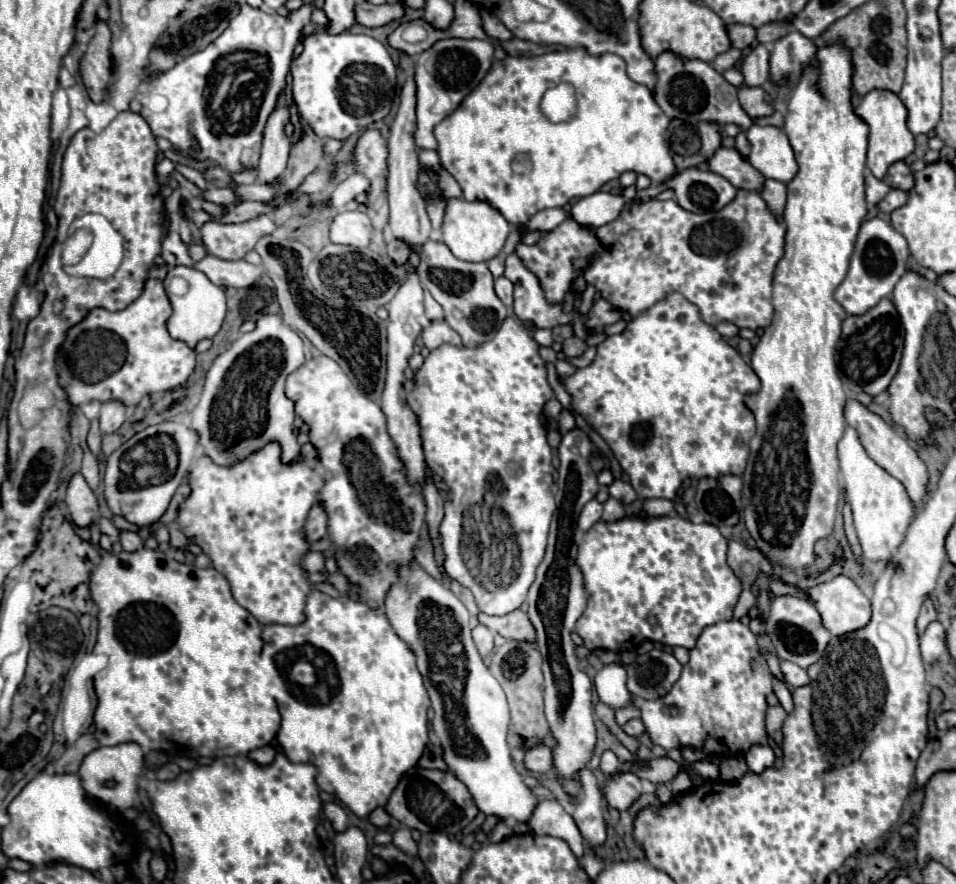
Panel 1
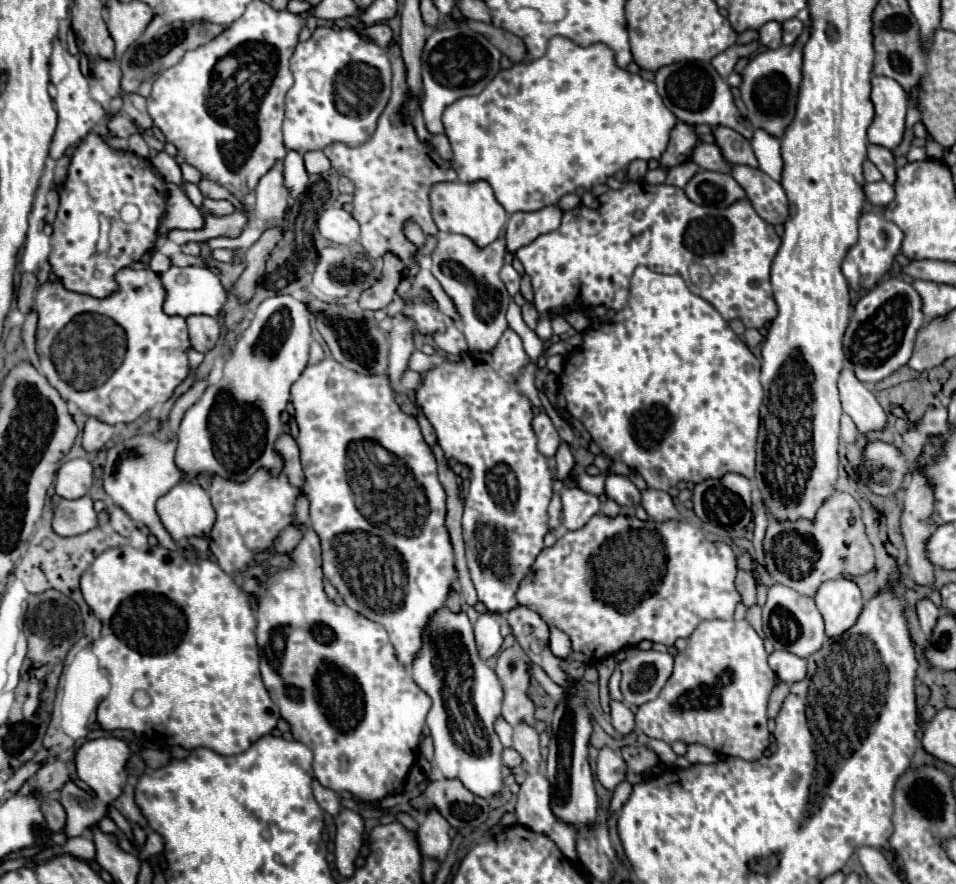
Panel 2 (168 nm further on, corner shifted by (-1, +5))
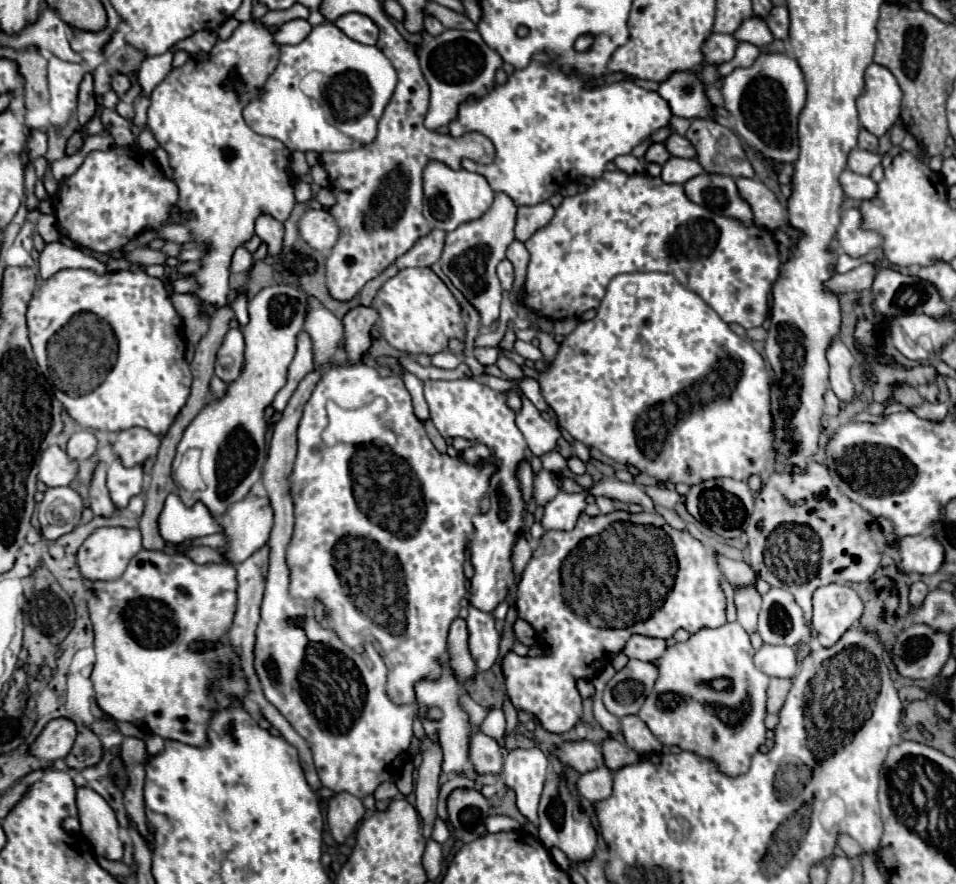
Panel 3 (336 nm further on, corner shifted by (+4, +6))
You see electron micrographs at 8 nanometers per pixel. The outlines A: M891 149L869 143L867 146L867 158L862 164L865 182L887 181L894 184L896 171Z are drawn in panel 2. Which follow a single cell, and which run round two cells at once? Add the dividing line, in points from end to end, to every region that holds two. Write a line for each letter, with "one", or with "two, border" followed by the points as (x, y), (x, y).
A: two, border (867, 157), (876, 168), (883, 179)

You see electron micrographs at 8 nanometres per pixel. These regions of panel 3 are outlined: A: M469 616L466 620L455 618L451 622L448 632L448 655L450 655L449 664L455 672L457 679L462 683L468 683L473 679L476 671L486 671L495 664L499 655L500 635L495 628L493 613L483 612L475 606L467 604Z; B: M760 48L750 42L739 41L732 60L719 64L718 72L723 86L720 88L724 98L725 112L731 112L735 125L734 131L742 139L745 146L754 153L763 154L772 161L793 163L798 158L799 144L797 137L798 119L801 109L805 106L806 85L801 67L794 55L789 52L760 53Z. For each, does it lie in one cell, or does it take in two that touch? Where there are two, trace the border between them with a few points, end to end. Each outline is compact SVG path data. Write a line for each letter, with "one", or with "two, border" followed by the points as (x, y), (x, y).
A: two, border (466, 620), (467, 647), (477, 669)
B: two, border (760, 53), (750, 65), (737, 67), (722, 78)

